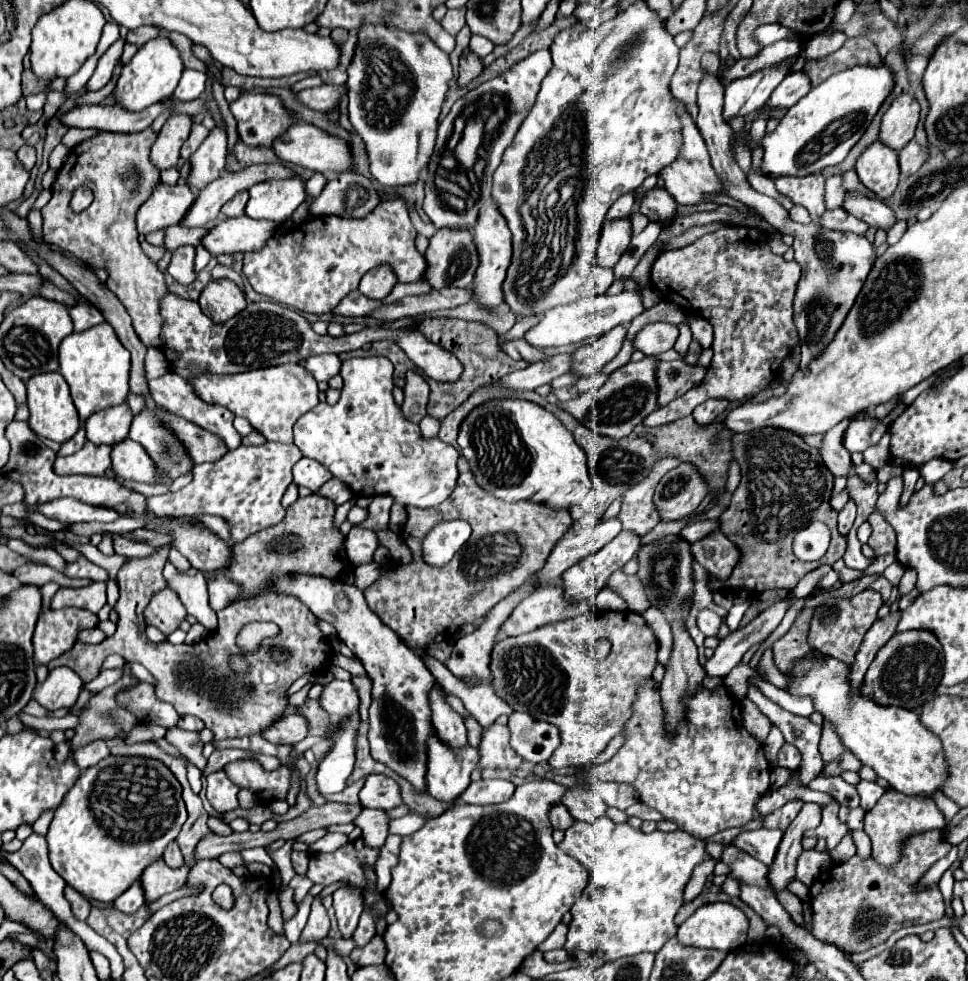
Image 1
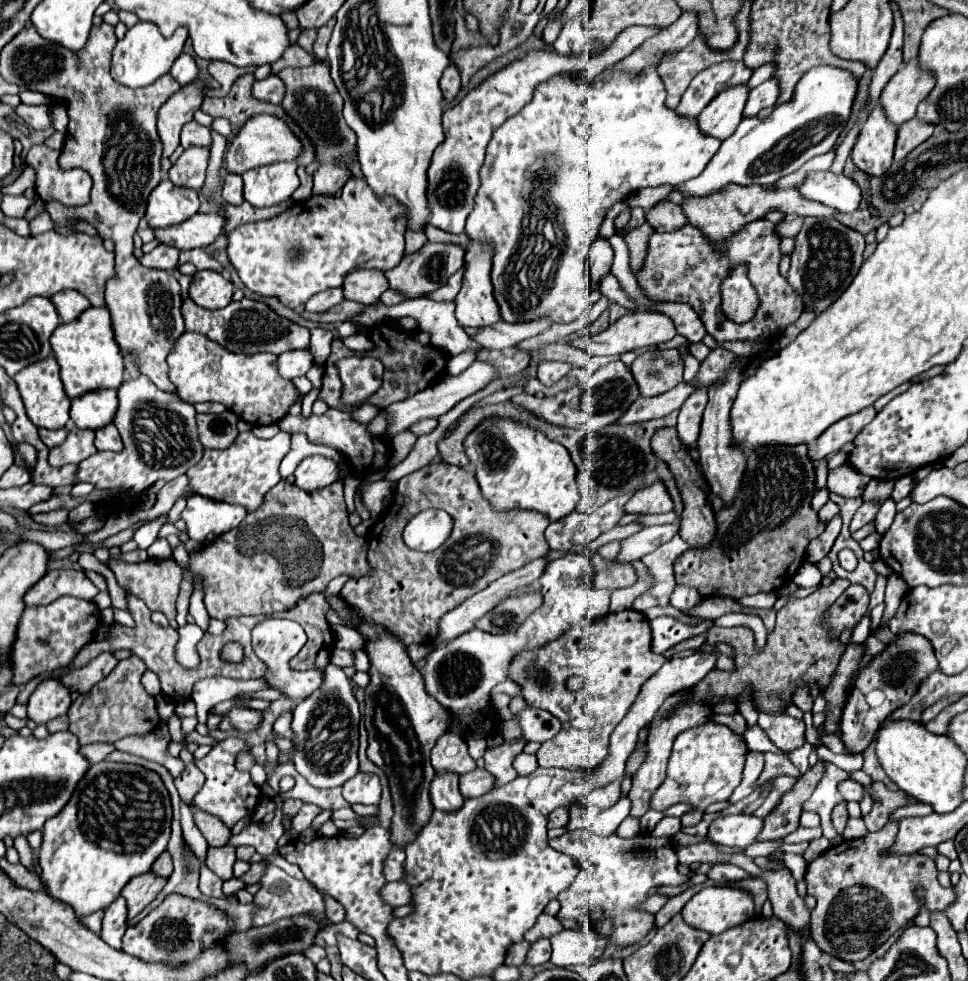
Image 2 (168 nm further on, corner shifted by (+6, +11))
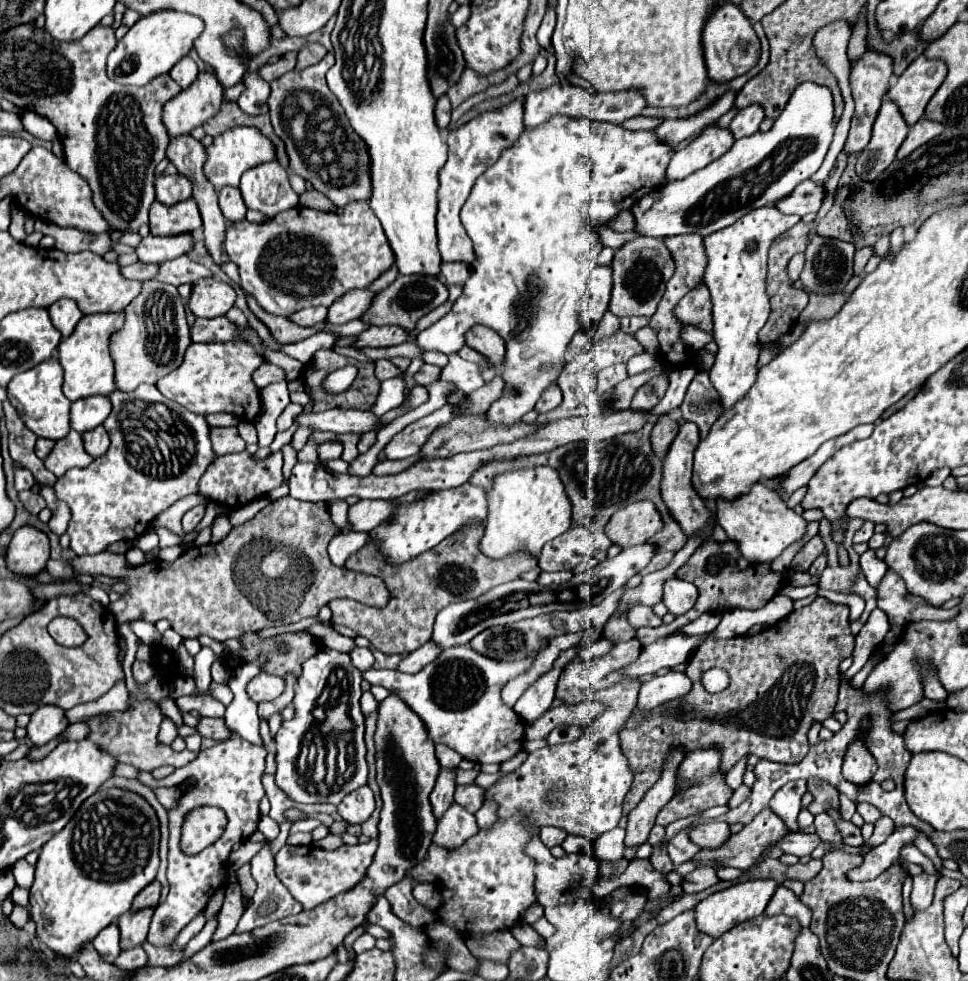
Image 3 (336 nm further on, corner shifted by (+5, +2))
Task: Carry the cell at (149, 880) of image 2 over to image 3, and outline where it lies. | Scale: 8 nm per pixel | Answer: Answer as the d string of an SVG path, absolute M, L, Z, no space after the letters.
M141 909L139 913L125 913L117 927L121 931L121 949L133 949L141 947L147 939L147 929L151 923L153 909Z

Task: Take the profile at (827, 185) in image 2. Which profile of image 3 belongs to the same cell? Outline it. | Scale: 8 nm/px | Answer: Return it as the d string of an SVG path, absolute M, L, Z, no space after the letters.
M811 179L799 183L787 197L775 201L775 207L785 215L807 215L817 213L823 199L823 187L815 185Z

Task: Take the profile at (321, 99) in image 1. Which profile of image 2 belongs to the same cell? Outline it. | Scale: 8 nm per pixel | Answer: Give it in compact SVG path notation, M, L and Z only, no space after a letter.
M272 74L272 76L254 84L254 96L258 100L266 100L266 102L272 102L272 104L282 104L284 94L286 94L286 84L276 74Z

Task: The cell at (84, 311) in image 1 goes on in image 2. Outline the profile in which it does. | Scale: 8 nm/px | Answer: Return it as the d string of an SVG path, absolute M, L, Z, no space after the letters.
M62 290L56 296L52 296L52 302L62 318L62 322L72 322L76 320L84 310L90 308L90 300L76 292L76 290Z

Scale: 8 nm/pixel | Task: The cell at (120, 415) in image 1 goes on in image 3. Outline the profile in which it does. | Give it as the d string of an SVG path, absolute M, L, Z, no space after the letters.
M91 395L71 405L71 427L79 433L99 427L111 413L111 401L105 395Z

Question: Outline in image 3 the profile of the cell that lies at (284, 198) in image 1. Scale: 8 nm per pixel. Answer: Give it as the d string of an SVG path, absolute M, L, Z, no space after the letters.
M277 161L245 171L241 175L239 189L247 209L261 211L267 217L287 211L299 203L299 195L289 185L287 169L283 169Z

